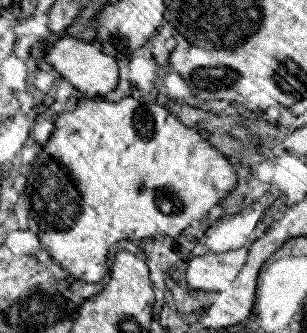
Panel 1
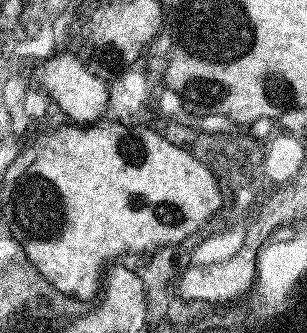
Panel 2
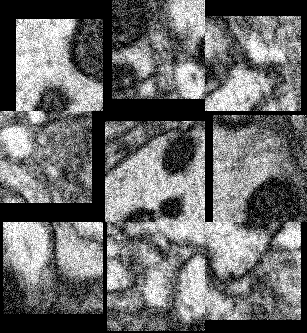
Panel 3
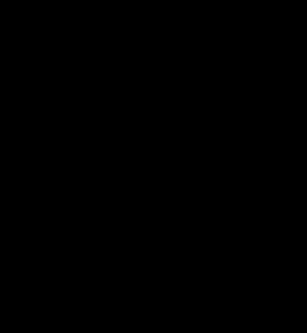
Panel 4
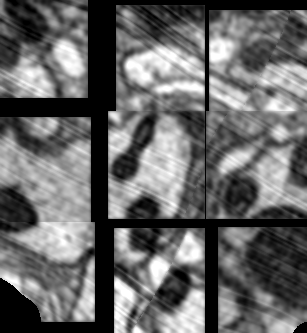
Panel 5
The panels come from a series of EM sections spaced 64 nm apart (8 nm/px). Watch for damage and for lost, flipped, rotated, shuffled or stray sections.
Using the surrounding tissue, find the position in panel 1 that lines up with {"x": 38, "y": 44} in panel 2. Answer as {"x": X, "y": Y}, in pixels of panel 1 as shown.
{"x": 33, "y": 23}

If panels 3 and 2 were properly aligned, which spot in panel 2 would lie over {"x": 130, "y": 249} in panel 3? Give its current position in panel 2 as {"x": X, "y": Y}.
{"x": 178, "y": 254}

